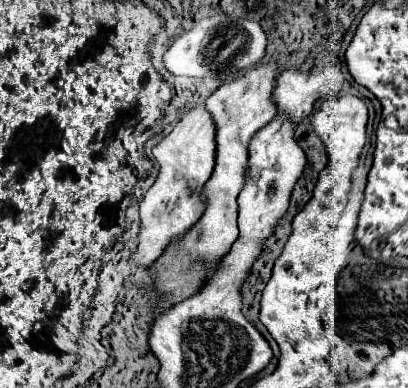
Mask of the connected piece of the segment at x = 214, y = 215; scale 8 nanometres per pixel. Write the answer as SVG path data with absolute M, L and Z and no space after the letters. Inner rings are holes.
M274 61L258 63L250 71L244 71L236 79L228 79L222 83L214 95L206 99L206 109L212 113L216 127L218 127L218 155L216 155L216 169L212 173L212 179L204 187L206 197L206 211L202 219L178 241L170 243L166 251L152 263L152 271L156 275L154 289L166 299L156 303L156 315L164 313L172 305L180 303L182 299L196 293L206 267L204 261L218 261L222 259L232 243L238 239L238 203L236 197L244 183L244 169L246 169L246 147L252 135L262 129L270 119L276 117L278 109L274 105L274 81L276 81L278 65Z

